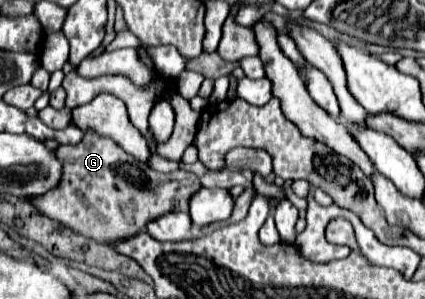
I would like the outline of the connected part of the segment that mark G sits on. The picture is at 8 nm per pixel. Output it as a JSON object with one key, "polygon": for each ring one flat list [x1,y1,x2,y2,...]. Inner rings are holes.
{"polygon":[[86,130,78,144,60,146,56,156,64,164,64,178,60,186,32,202,40,212,44,212,44,216,60,220,74,232,102,244,134,236,146,228,148,220,166,212,188,212,188,200,192,192,200,188,196,174,180,168,170,174,152,172,146,164,126,154,112,138,98,136,92,130]]}

